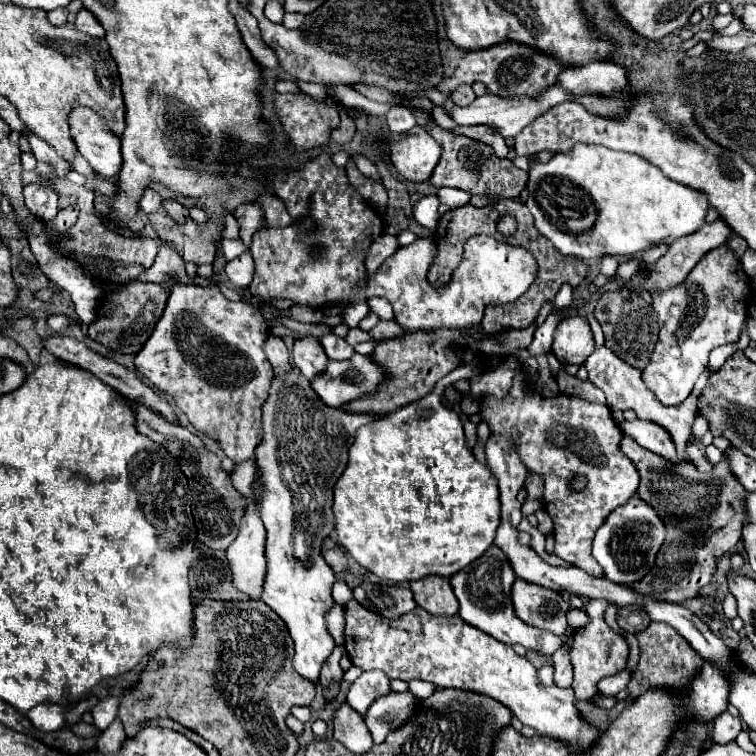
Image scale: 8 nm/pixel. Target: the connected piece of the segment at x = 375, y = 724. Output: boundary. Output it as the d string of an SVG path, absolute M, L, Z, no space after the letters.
M390 693L372 703L370 711L366 711L364 721L372 733L374 743L382 743L386 735L394 729L404 727L420 713L420 697L406 693Z

